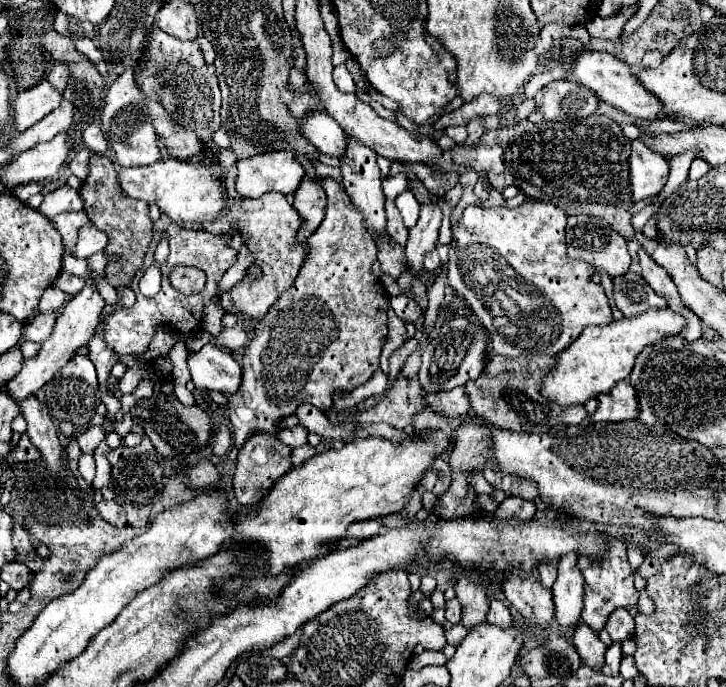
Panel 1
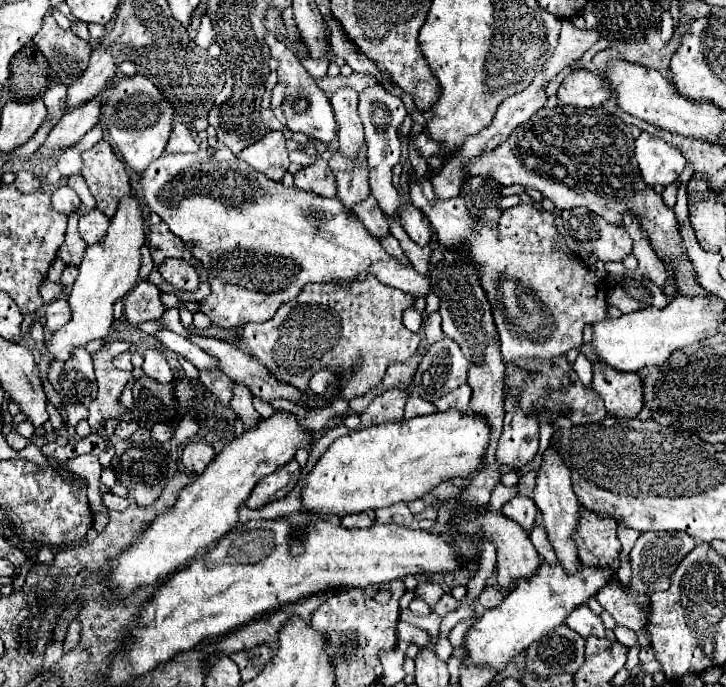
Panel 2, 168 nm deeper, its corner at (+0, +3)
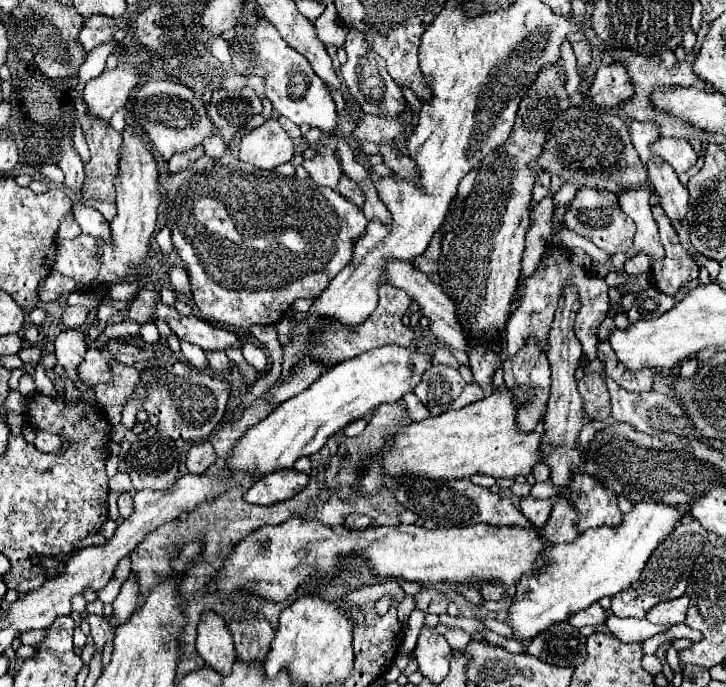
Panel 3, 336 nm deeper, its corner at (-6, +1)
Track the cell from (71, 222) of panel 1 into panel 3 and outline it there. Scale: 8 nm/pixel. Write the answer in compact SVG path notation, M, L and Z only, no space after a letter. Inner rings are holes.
M85 234L73 240L59 240L53 270L75 278L81 286L87 286L95 276L95 266L91 266L91 250L95 250L95 238Z

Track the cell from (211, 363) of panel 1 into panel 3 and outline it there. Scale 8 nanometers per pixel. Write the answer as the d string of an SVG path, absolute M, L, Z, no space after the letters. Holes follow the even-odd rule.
M149 320L147 324L141 326L141 338L147 342L147 344L159 344L159 332L155 328L155 320Z

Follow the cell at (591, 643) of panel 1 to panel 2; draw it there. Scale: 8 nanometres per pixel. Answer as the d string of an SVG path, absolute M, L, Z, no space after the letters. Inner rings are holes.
M577 606L571 616L567 618L567 626L573 628L575 632L579 632L583 638L587 636L599 636L599 638L605 638L605 626L601 622L601 618L587 606Z

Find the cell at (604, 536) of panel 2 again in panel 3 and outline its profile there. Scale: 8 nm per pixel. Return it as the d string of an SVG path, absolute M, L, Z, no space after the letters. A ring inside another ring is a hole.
M579 472L575 474L575 482L571 484L569 500L575 506L577 532L585 532L597 526L619 526L621 524L621 510L617 506L615 494L611 490L603 490L589 474Z

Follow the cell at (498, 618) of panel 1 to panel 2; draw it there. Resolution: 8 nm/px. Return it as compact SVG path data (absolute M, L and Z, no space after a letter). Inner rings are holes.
M485 586L483 592L479 594L479 602L489 610L489 608L495 608L503 602L503 592L497 588L497 586Z

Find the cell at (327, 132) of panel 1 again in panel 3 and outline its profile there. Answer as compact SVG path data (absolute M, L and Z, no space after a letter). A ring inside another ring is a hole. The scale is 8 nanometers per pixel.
M265 18L259 20L259 28L253 34L253 42L251 42L251 50L253 56L251 60L257 66L263 66L267 70L267 78L265 78L265 94L271 100L273 108L279 110L279 114L283 114L285 118L289 118L291 122L295 122L297 126L301 124L309 124L311 128L319 128L327 134L333 134L339 126L339 116L335 110L335 102L327 90L327 86L323 84L323 80L313 72L313 68L309 66L307 58L301 56L299 52L295 52L275 30L275 26L271 26Z

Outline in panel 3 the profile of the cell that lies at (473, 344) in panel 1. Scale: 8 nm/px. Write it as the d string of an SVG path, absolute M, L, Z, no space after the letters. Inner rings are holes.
M439 364L425 370L421 382L415 388L415 394L427 406L427 410L433 416L437 416L449 408L447 404L453 402L463 392L465 386L467 382L463 380L457 368Z

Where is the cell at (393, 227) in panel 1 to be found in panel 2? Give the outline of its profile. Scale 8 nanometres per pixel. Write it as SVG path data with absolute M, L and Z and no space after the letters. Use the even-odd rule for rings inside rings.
M377 80L373 82L373 86L369 86L367 90L363 90L359 94L359 116L365 128L365 140L367 140L367 160L369 160L369 186L371 186L371 194L375 196L375 200L379 202L379 208L387 214L387 216L395 216L397 208L399 208L399 192L397 188L391 184L391 168L399 162L401 156L401 140L399 140L399 126L403 124L405 116L407 116L407 108L403 104L401 98L389 94L383 84L379 84Z

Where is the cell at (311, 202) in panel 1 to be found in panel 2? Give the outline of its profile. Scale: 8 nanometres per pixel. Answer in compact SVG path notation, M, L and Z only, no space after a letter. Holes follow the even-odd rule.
M319 158L317 162L313 162L309 166L303 166L295 174L295 186L301 190L307 190L307 192L315 192L325 198L333 198L337 192L333 172L329 172L329 166L323 158Z

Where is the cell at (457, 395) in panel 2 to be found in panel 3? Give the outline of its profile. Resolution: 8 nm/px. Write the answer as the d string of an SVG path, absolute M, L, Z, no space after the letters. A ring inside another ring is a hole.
M467 384L465 390L461 392L461 396L451 404L451 408L463 408L463 406L467 406L467 404L471 404L471 402L481 400L481 398L485 398L481 386L479 386L479 384Z

